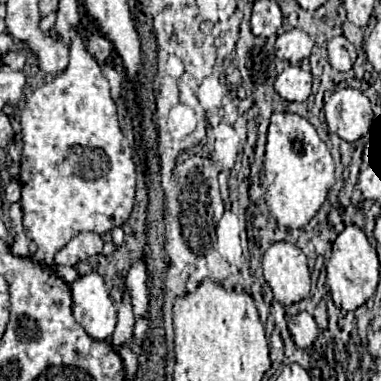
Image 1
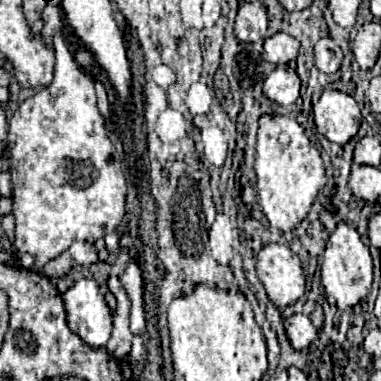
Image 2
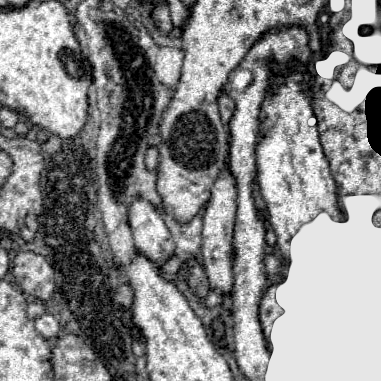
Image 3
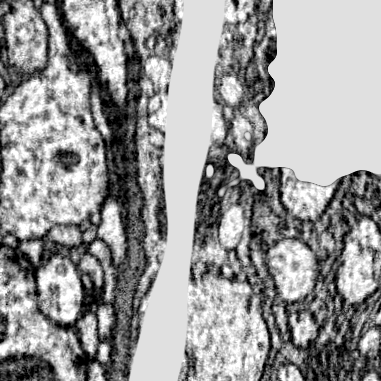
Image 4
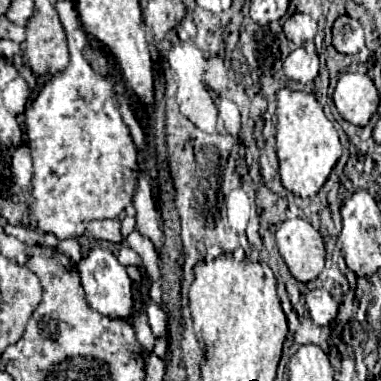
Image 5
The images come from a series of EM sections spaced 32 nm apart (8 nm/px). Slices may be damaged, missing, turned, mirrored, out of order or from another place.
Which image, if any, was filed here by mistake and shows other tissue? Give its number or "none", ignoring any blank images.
3

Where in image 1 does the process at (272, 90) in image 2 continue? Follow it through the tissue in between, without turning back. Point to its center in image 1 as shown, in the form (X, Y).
(294, 84)

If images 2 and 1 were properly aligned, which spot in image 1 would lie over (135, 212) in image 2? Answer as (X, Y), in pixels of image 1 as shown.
(143, 204)

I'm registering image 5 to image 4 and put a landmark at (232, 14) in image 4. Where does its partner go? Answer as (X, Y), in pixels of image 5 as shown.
(216, 0)

